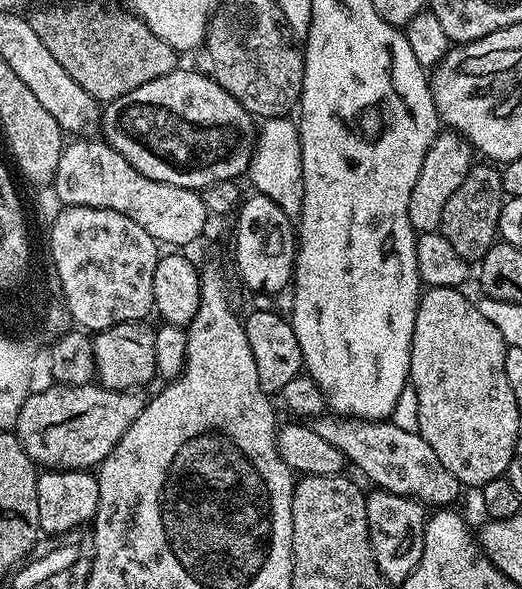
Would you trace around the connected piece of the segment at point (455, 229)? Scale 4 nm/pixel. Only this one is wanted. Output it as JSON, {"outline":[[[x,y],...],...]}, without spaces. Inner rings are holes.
{"outline":[[[477,162],[470,168],[459,190],[451,194],[447,206],[443,206],[440,231],[455,248],[455,254],[470,262],[480,262],[487,250],[498,239],[497,223],[503,203],[502,173],[489,162]]]}

